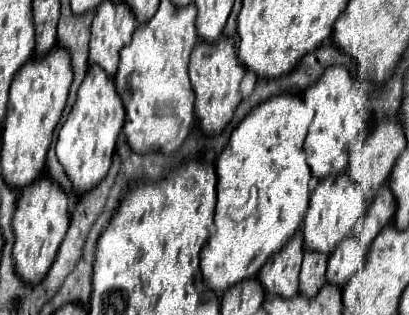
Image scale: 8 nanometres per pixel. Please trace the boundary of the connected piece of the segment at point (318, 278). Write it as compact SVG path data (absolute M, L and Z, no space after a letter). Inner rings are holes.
M306 250L304 262L302 262L302 272L300 272L300 292L308 298L316 296L320 288L326 284L326 264L328 264L328 254L310 254Z

